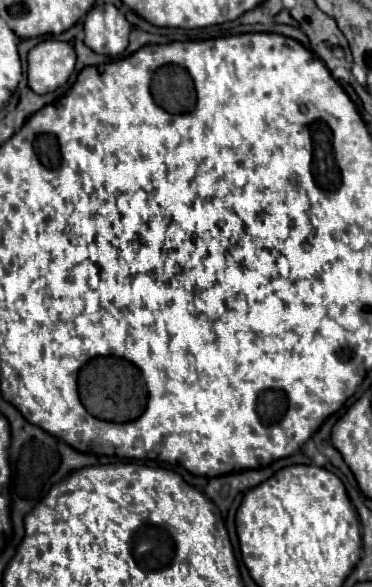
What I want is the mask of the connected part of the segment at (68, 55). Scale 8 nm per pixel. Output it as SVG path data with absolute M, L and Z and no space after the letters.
M43 40L27 56L29 86L37 94L53 92L69 80L75 68L75 50L69 42Z

